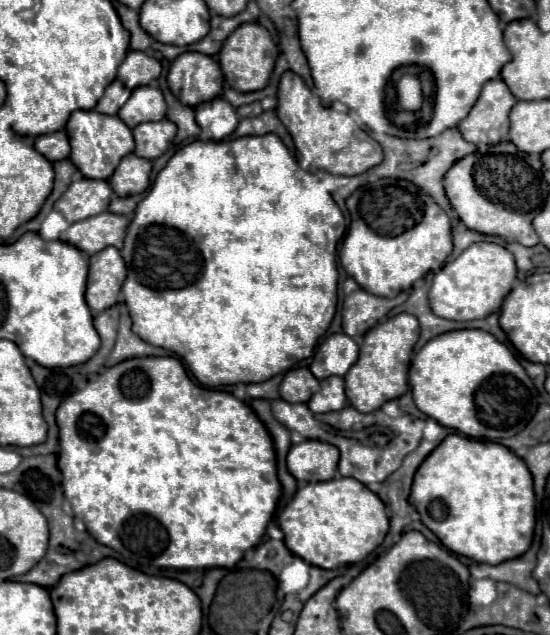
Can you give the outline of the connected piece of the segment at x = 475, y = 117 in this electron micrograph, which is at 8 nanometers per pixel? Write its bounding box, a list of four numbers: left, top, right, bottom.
[458,78,516,144]

